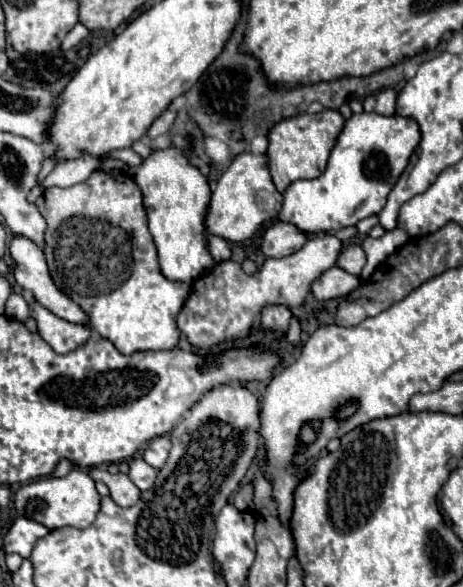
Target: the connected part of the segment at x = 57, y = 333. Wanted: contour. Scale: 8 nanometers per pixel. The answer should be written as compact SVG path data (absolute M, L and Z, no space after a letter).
M31 302L31 314L37 322L39 336L59 354L67 354L89 340L89 328L81 324L69 324L43 308L39 302Z

